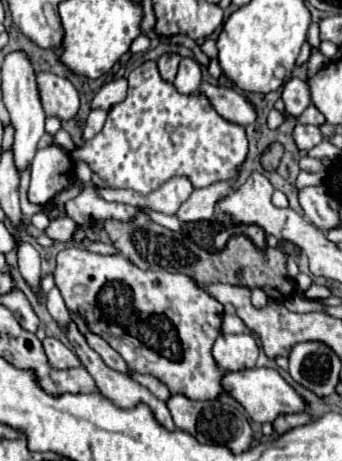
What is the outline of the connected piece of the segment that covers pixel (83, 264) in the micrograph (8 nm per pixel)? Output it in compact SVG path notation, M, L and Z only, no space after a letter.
M67 246L67 248L61 250L59 256L57 256L57 288L61 290L61 296L63 296L65 304L67 304L67 310L69 310L71 314L79 316L79 318L87 324L87 328L89 328L93 334L97 334L97 336L101 336L105 342L109 342L109 346L115 348L115 350L125 358L125 362L129 364L131 370L135 370L135 372L139 372L139 374L151 374L151 376L155 376L157 380L161 380L163 384L167 384L169 390L171 390L171 394L183 394L183 396L187 396L187 398L191 398L191 400L215 400L219 394L225 394L225 392L221 390L221 372L219 372L219 368L217 368L217 364L215 364L215 358L213 358L213 354L211 354L213 342L215 342L217 336L221 334L223 304L217 302L209 292L205 292L193 278L189 278L189 276L185 276L185 274L177 274L177 272L173 274L173 272L167 272L167 270L141 270L141 268L137 268L135 264L131 264L131 262L129 262L125 256L121 256L121 254L95 254L95 252L89 252L89 250L85 250L85 248Z

